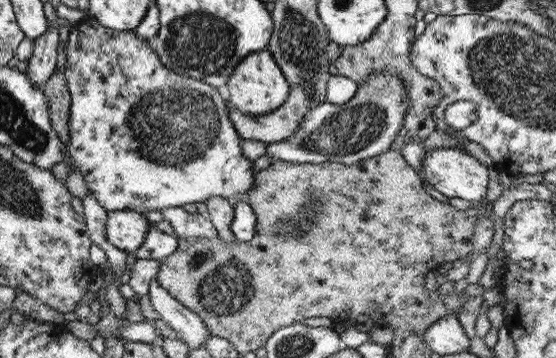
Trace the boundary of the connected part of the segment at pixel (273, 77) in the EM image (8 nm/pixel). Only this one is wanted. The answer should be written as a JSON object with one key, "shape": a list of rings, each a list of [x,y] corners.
{"shape":[[[266,49],[246,55],[229,74],[226,86],[229,91],[229,104],[243,115],[251,117],[265,115],[277,109],[285,101],[290,90],[287,80]]]}

